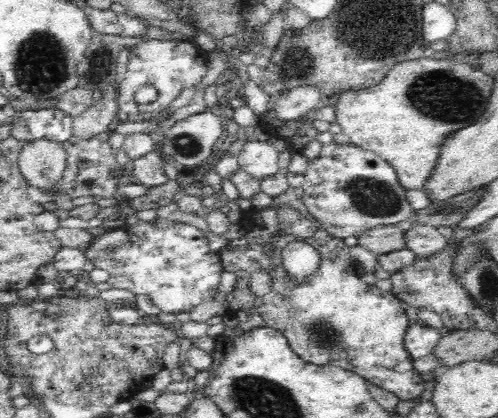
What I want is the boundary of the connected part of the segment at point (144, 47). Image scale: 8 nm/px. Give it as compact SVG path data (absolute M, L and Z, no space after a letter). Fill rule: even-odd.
M150 39L131 49L127 70L119 89L115 124L136 124L156 119L184 90L194 90L205 77L207 60L191 40ZM149 85L158 91L158 98L151 104L138 104L135 100L136 92Z

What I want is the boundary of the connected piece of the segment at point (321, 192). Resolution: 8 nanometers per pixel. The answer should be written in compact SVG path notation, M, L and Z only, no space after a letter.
M333 142L323 146L321 155L309 160L303 175L302 201L319 228L336 238L360 238L364 232L372 231L372 228L392 227L402 221L411 220L415 212L396 169L380 156L353 145L338 145Z

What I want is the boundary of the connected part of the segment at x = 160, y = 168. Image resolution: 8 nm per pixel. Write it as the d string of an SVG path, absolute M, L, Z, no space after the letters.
M150 152L143 158L136 160L132 164L127 179L134 184L154 188L154 186L162 186L168 181L166 173L164 173L164 161L161 159L160 152Z

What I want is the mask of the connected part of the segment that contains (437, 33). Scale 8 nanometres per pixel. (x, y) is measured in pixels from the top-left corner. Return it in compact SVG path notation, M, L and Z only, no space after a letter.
M426 2L421 8L422 38L429 45L448 38L456 28L456 17L448 5Z

